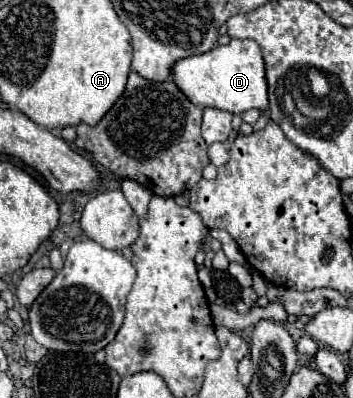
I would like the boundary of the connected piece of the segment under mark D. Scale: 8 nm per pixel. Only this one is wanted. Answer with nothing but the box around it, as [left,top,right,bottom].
[171,39,267,113]

